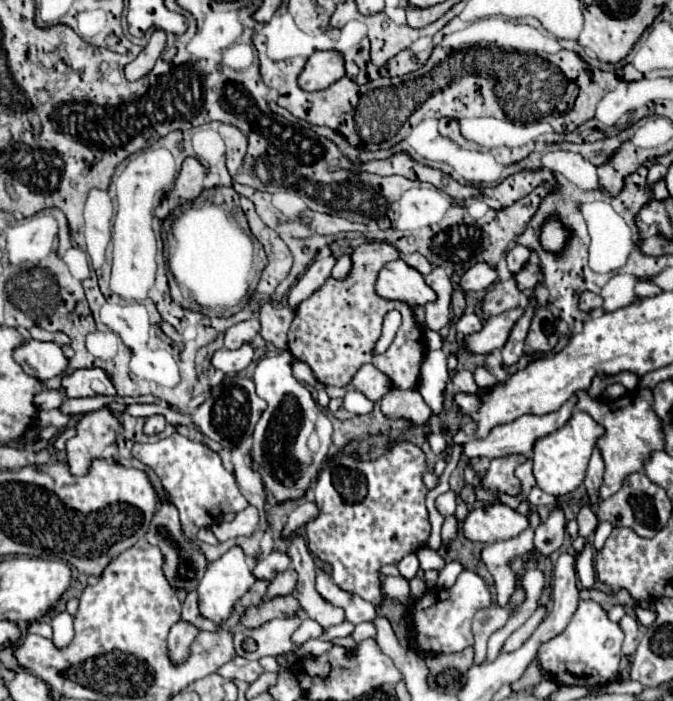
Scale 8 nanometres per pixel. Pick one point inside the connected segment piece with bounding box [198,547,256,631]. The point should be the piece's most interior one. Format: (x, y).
(227, 580)

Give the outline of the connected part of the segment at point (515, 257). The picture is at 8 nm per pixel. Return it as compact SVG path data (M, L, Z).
M516 245L514 249L510 249L508 255L506 255L510 273L518 273L526 265L526 259L530 259L530 255L532 255L532 251L526 249L526 247L522 247L522 245Z

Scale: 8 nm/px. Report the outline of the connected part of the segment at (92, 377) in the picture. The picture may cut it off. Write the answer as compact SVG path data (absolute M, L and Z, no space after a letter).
M78 369L74 375L62 379L62 387L68 399L94 397L94 395L116 395L116 389L102 369Z

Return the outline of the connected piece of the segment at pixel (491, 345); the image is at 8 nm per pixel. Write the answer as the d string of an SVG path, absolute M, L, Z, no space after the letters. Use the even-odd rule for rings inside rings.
M522 307L504 311L502 315L490 317L484 321L482 331L466 337L466 349L472 353L492 353L494 349L502 349L514 323L522 317Z

